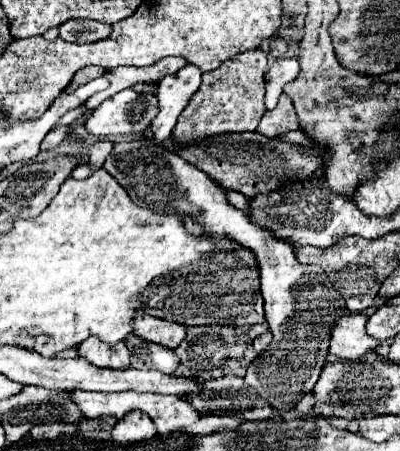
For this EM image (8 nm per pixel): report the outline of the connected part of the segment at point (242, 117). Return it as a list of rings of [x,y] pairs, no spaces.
[[[249,49],[235,59],[225,61],[215,71],[203,73],[201,87],[179,115],[171,139],[177,145],[191,145],[219,133],[257,131],[259,119],[265,113],[265,69],[267,55],[259,49]]]

